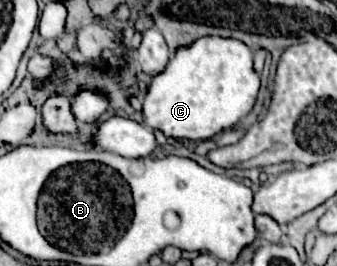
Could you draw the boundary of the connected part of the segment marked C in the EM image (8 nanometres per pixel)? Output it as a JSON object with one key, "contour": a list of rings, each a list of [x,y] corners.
{"contour":[[[202,37],[192,47],[180,49],[170,59],[164,73],[152,79],[144,97],[144,119],[166,137],[190,141],[210,139],[224,129],[232,129],[254,107],[260,77],[252,67],[252,51],[236,39]]]}

